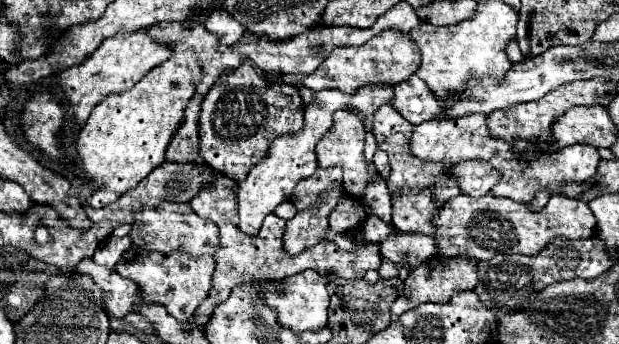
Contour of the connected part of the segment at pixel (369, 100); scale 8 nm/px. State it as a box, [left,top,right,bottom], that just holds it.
[238,86,392,236]

